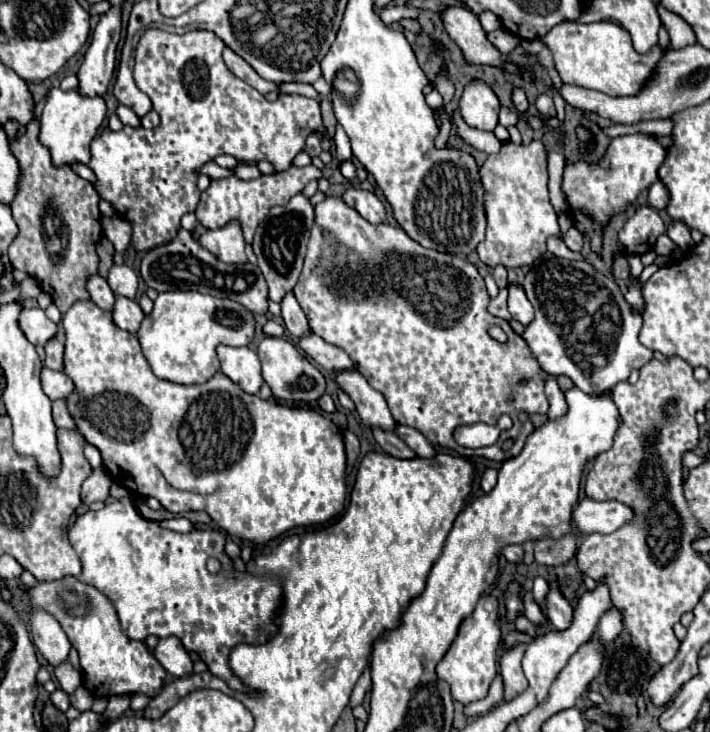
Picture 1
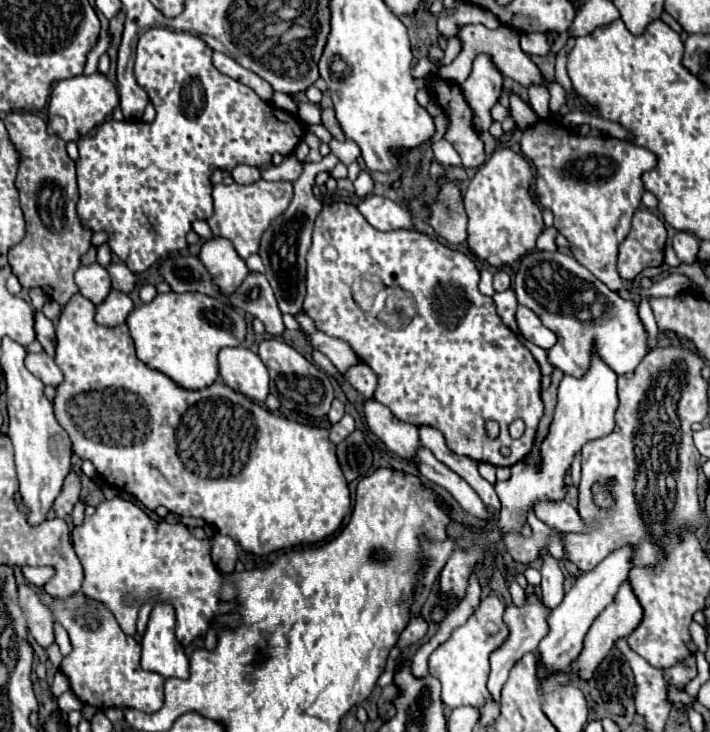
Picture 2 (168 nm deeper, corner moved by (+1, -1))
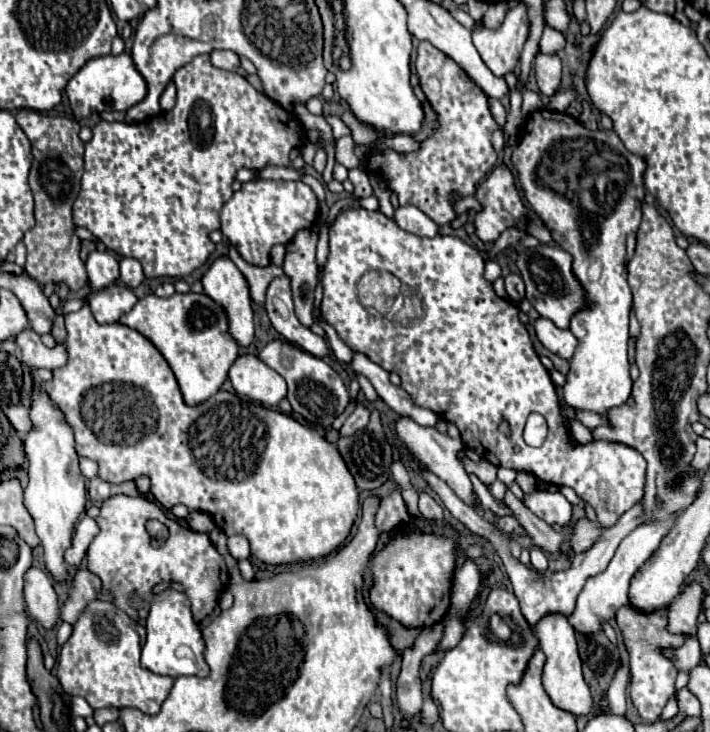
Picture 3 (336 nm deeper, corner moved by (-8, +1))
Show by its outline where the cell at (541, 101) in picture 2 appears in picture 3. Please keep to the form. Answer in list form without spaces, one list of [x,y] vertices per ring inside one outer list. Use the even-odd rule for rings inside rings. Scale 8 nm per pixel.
[[[537,53],[535,73],[537,73],[539,91],[547,97],[553,97],[561,85],[561,61],[559,61],[559,57]]]

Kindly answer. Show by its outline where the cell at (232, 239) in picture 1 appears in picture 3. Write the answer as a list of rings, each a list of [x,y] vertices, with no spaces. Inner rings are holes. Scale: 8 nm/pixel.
[[[217,257],[201,279],[205,295],[213,297],[229,315],[229,333],[239,345],[253,341],[253,311],[249,285],[229,257]]]

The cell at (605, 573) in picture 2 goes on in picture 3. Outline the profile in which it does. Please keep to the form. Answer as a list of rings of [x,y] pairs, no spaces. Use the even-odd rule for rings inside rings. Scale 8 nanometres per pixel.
[[[675,517],[669,521],[655,521],[655,523],[643,523],[637,529],[633,529],[633,533],[629,533],[621,545],[617,547],[609,567],[595,575],[589,577],[589,581],[585,583],[583,591],[577,597],[577,607],[573,611],[573,615],[569,615],[569,623],[575,631],[581,631],[581,635],[593,635],[603,631],[603,623],[615,619],[615,613],[619,607],[623,607],[627,603],[627,589],[629,589],[629,581],[635,575],[635,571],[651,557],[651,553],[659,547],[661,539],[669,533],[669,529],[673,527]]]

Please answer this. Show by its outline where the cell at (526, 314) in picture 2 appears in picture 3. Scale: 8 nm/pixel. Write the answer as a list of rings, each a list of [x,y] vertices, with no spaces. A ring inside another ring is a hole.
[[[545,317],[535,319],[533,327],[545,349],[549,349],[551,353],[557,353],[563,359],[573,357],[573,351],[577,347],[577,337],[573,337],[573,333],[569,329],[559,329],[553,321],[549,321]]]

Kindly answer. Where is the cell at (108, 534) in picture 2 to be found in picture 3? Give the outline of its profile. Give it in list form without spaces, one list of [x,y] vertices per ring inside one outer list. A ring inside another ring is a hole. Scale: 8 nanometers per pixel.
[[[127,495],[105,499],[97,517],[97,525],[101,531],[87,549],[87,569],[101,579],[103,593],[113,595],[113,603],[131,619],[143,621],[147,617],[153,597],[151,591],[161,581],[181,583],[185,587],[185,595],[189,595],[191,591],[191,611],[195,621],[203,621],[207,615],[211,615],[223,591],[223,581],[227,581],[229,575],[223,557],[211,545],[207,533],[197,533],[189,527],[179,525],[175,519],[169,519],[159,505],[143,497]],[[149,519],[159,519],[169,527],[169,541],[165,541],[161,547],[151,547],[149,543],[149,533],[145,531],[145,523]],[[131,593],[143,597],[143,609],[135,611],[133,607],[129,607]]]

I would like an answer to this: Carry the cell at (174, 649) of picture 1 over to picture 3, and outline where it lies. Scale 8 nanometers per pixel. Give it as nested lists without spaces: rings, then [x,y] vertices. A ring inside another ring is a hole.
[[[165,589],[153,597],[151,611],[145,623],[147,641],[141,651],[141,665],[157,675],[181,677],[181,675],[195,675],[207,677],[209,667],[203,659],[203,641],[201,629],[191,615],[191,605],[185,593],[175,589]]]

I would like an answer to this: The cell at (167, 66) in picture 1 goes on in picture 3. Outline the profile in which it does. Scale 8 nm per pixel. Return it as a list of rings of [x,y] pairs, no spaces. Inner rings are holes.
[[[197,55],[189,63],[179,67],[175,71],[175,75],[173,75],[173,83],[177,87],[177,103],[175,103],[175,107],[171,111],[159,113],[155,119],[143,121],[143,123],[109,123],[109,121],[101,121],[101,123],[97,123],[93,127],[93,137],[85,145],[85,173],[83,173],[83,179],[81,179],[81,191],[79,191],[79,195],[77,195],[75,203],[73,203],[73,221],[75,221],[75,225],[89,229],[95,237],[99,237],[107,245],[107,249],[115,251],[117,255],[137,259],[143,265],[145,277],[185,277],[191,271],[195,271],[197,267],[201,267],[215,249],[213,241],[209,239],[209,233],[219,229],[219,211],[229,201],[229,197],[233,195],[231,181],[235,179],[237,169],[241,169],[241,167],[257,169],[257,167],[265,167],[265,165],[289,167],[291,165],[291,161],[289,161],[291,149],[297,149],[307,141],[305,133],[303,133],[303,127],[301,127],[299,119],[293,113],[283,109],[277,101],[269,99],[267,95],[259,93],[239,73],[231,73],[231,71],[223,71],[223,69],[213,67],[209,55]]]

